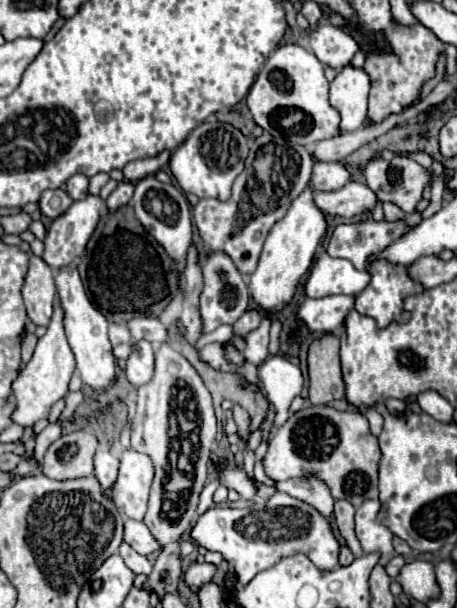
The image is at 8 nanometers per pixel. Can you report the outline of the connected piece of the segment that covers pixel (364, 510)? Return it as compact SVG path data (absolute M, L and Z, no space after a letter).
M365 500L357 510L355 510L355 532L357 538L363 546L363 552L375 552L379 554L379 564L385 566L393 556L393 544L391 544L391 530L377 520L377 512L379 512L381 504L379 500Z

